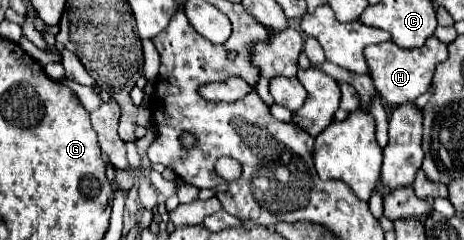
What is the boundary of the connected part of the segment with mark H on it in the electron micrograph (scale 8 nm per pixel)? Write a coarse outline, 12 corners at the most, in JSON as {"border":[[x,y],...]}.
{"border":[[434,35],[418,49],[368,45],[366,65],[390,105],[426,93],[448,49]]}

